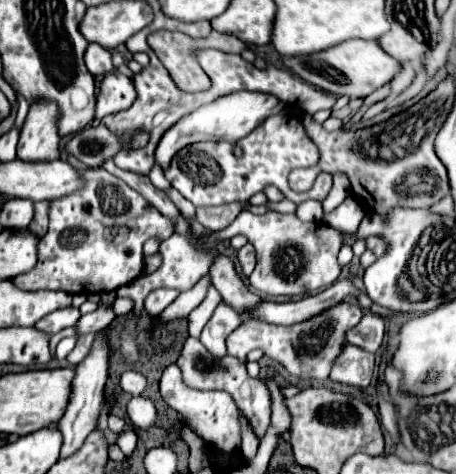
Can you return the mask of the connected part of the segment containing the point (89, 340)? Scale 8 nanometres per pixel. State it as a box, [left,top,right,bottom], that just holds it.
[68,334,96,366]

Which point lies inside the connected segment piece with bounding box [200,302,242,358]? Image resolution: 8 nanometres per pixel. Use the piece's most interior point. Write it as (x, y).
(224, 320)

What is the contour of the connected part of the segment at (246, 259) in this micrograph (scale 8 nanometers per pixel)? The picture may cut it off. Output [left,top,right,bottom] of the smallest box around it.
[238,244,256,274]

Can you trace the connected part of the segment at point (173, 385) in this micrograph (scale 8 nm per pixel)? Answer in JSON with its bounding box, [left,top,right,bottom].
[159,364,240,452]

